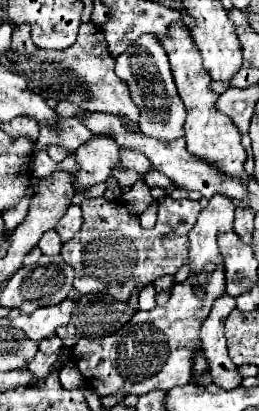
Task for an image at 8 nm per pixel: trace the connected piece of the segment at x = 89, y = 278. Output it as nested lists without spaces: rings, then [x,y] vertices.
[[[104,196],[88,198],[80,208],[84,226],[62,246],[62,258],[76,270],[74,288],[80,294],[102,292],[106,288],[114,300],[126,302],[136,286],[146,286],[160,276],[176,274],[180,266],[190,262],[188,232],[202,210],[196,200],[172,200],[166,196],[158,206],[158,222],[152,230],[144,230],[138,216],[130,214],[122,202],[112,202]]]

